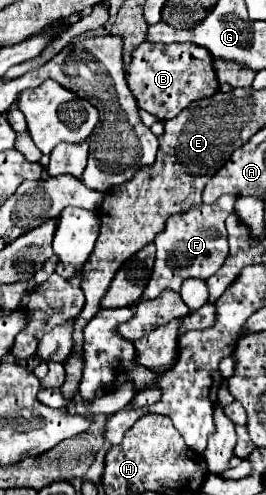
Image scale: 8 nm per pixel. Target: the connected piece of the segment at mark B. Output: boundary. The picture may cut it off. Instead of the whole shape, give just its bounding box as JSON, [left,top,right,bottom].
[128,43,218,121]

